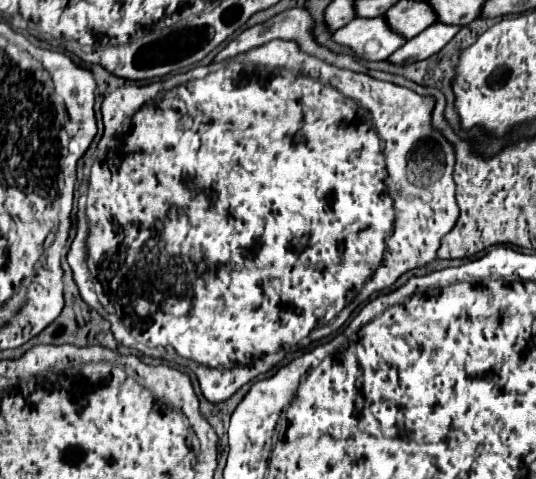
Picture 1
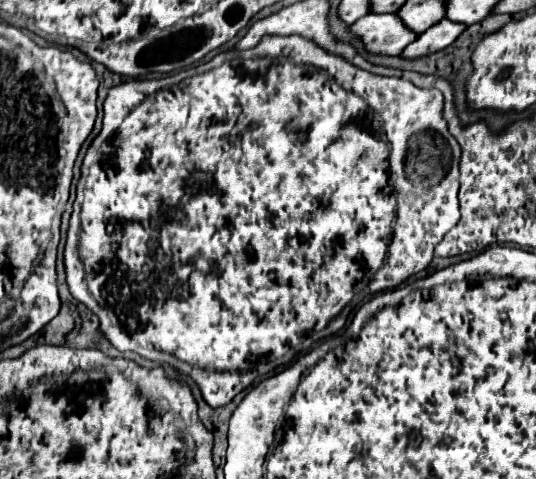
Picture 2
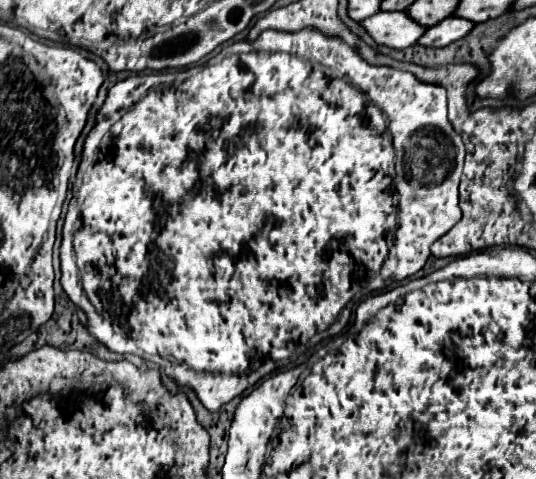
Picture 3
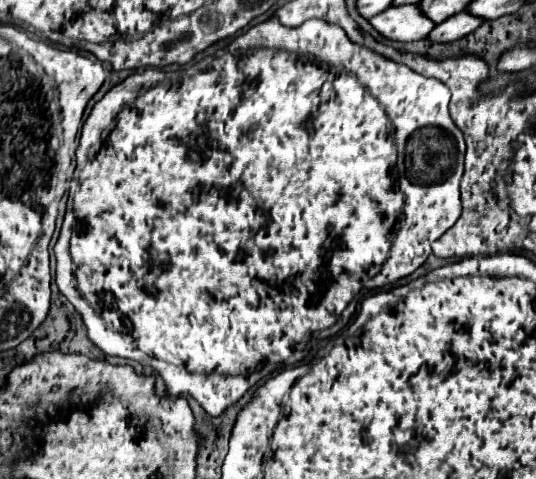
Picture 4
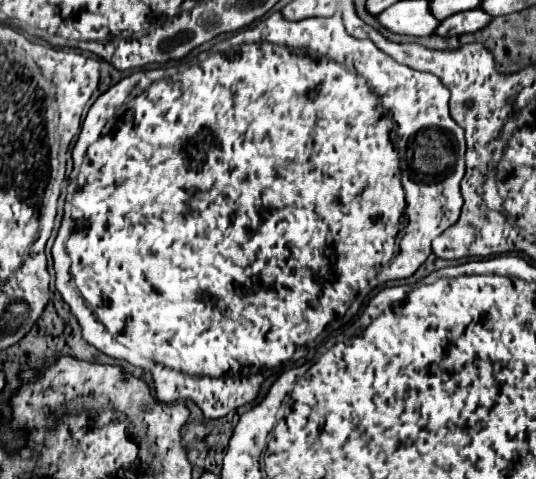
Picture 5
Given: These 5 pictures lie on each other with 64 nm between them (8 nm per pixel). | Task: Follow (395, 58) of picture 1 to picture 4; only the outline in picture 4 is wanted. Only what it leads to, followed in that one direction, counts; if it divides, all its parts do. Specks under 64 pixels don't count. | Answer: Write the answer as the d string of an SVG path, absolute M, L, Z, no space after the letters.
M460 12L456 16L450 16L448 20L436 24L428 38L434 42L454 42L454 40L464 38L466 34L474 32L482 22L484 20L480 20L480 16L472 16L470 12Z

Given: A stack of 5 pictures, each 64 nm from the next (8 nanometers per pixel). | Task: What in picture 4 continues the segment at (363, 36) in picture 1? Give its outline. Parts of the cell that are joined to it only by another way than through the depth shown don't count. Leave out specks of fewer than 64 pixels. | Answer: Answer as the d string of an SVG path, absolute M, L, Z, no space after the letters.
M418 4L390 6L388 10L370 18L370 24L386 38L400 40L400 42L422 40L434 28L432 20L428 20L428 16L420 12Z

